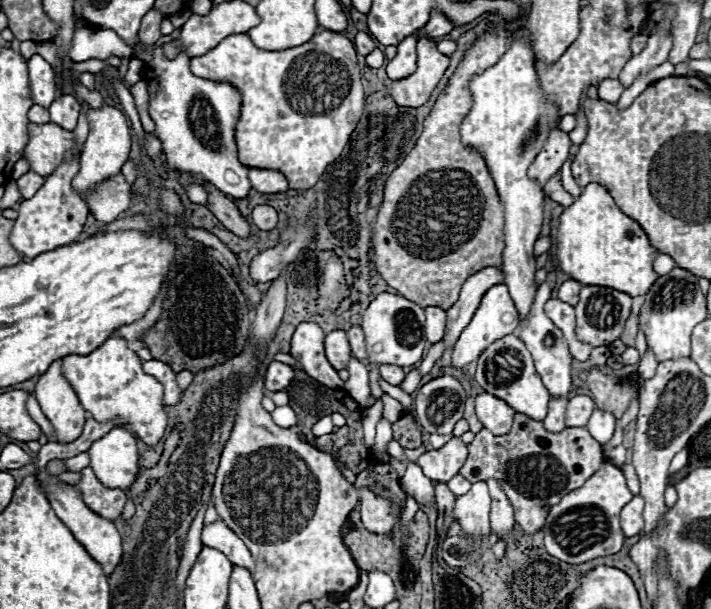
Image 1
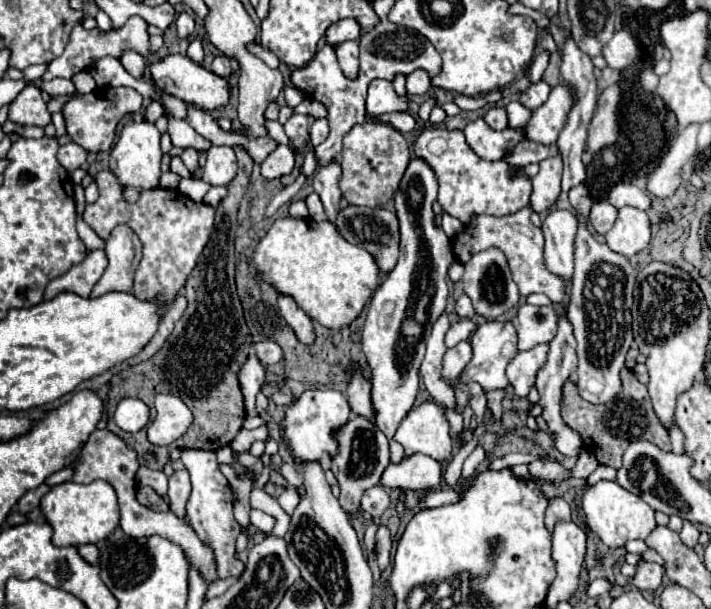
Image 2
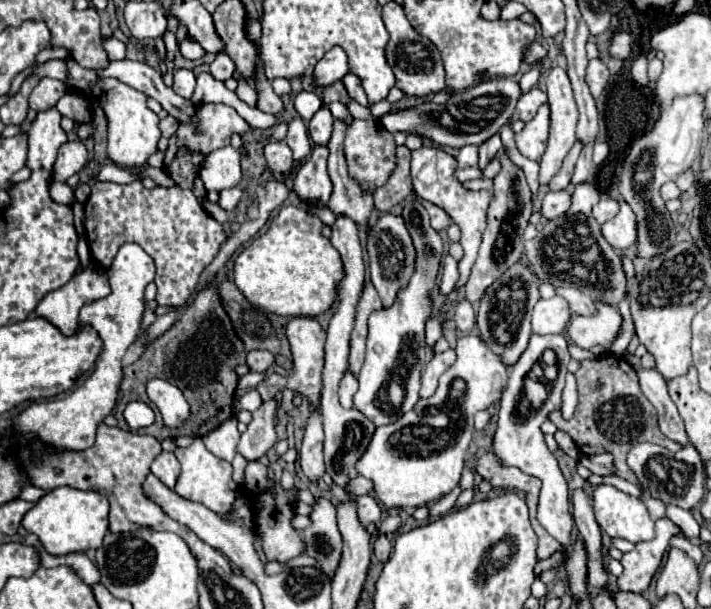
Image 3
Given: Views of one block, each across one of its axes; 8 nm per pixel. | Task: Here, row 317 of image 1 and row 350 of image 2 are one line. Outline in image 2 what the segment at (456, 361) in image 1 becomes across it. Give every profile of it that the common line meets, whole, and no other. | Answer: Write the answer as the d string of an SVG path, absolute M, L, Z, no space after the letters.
M492 320L492 322L486 322L482 326L476 328L476 332L472 334L470 338L470 344L472 344L472 350L474 350L474 356L472 360L468 362L466 370L462 372L460 376L460 382L480 382L482 388L488 392L488 390L494 390L494 388L506 388L508 386L508 380L506 380L506 366L510 364L510 360L514 360L514 356L518 354L518 346L516 346L516 326L512 322L498 322L498 320Z

